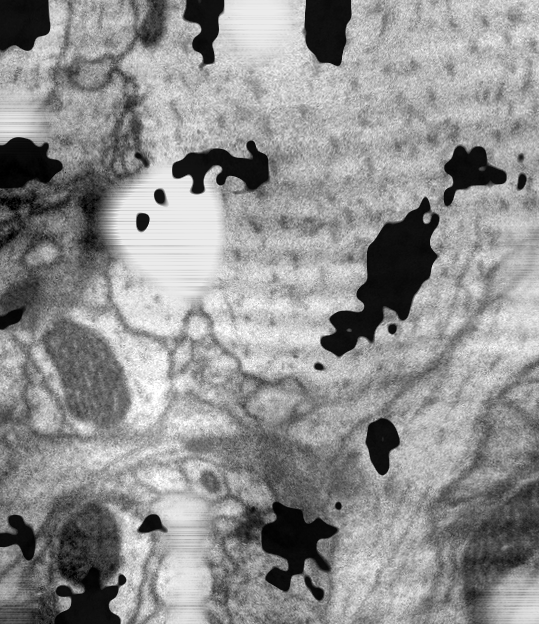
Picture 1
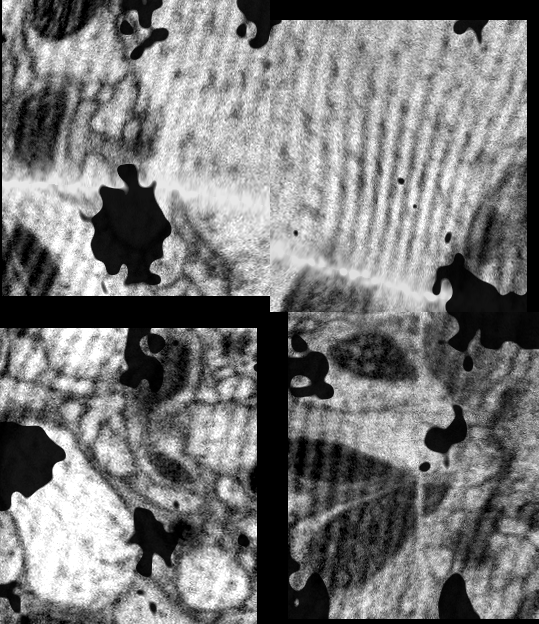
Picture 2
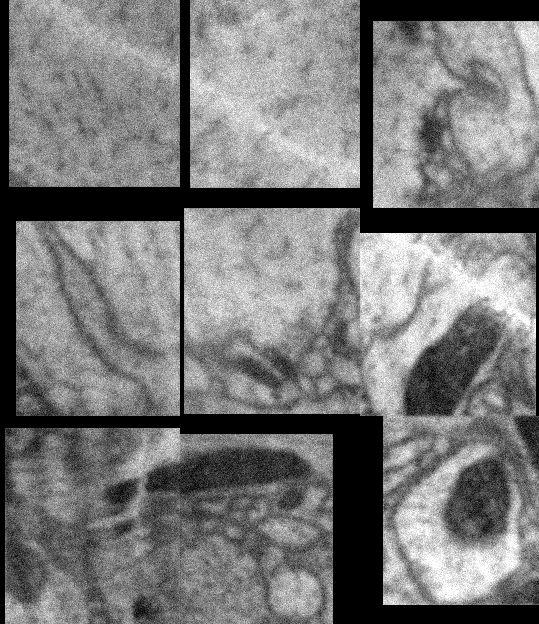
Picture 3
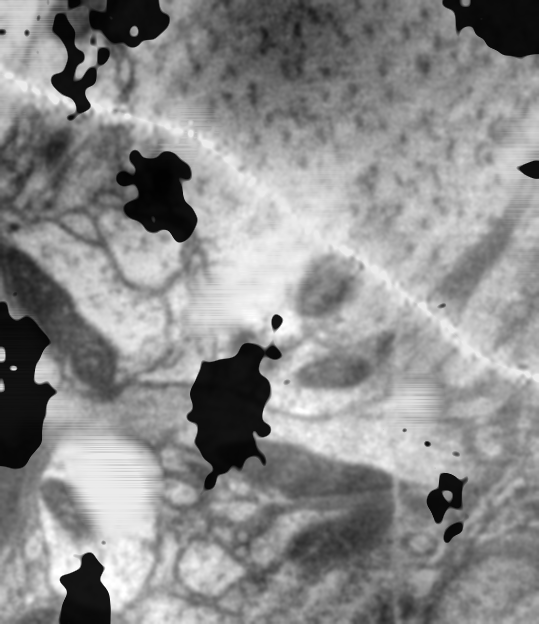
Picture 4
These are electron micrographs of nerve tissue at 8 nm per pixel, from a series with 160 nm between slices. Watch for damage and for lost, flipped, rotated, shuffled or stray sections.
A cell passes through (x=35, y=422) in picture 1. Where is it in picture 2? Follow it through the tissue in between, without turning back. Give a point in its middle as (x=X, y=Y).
(x=25, y=359)

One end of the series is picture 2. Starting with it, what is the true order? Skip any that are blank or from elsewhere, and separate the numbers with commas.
2, 4, 3, 1

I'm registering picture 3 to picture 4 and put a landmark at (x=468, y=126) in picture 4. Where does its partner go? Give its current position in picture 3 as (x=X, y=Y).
(x=50, y=107)

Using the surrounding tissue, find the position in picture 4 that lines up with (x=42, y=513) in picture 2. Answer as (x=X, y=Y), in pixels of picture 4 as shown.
(x=66, y=503)

